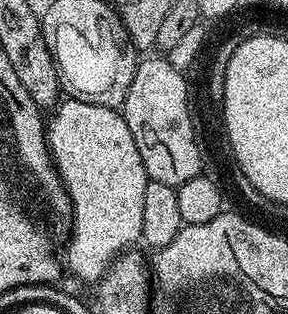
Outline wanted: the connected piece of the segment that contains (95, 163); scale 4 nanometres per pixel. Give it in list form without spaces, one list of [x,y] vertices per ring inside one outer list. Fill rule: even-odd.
[[[68,98],[54,108],[53,114],[55,116],[49,119],[45,134],[59,177],[67,184],[73,208],[73,230],[66,244],[68,247],[67,255],[65,251],[65,267],[77,278],[94,284],[102,279],[107,268],[130,248],[127,247],[130,243],[140,242],[141,205],[145,205],[145,185],[149,182],[147,171],[143,168],[141,153],[137,149],[133,133],[116,108]]]

